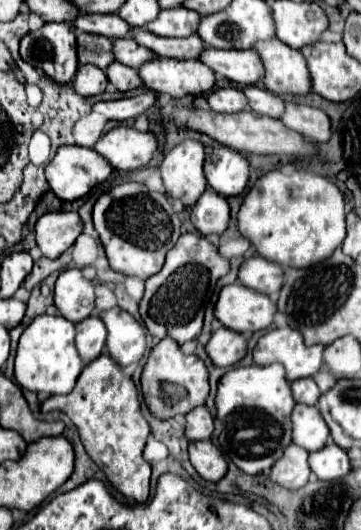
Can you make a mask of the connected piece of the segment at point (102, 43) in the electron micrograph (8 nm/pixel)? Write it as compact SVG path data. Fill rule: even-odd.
M78 33L78 61L82 65L92 63L100 69L106 69L114 61L112 39L104 37L104 35Z

